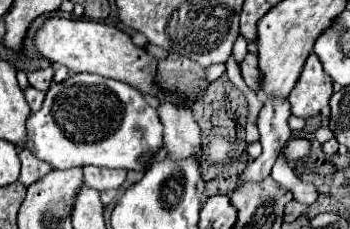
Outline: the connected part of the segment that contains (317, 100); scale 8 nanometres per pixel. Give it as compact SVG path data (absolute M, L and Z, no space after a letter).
M311 54L305 60L303 72L287 98L291 102L291 114L307 120L319 114L319 110L329 104L331 94L333 94L331 78L327 78L327 72L323 70L319 58Z

